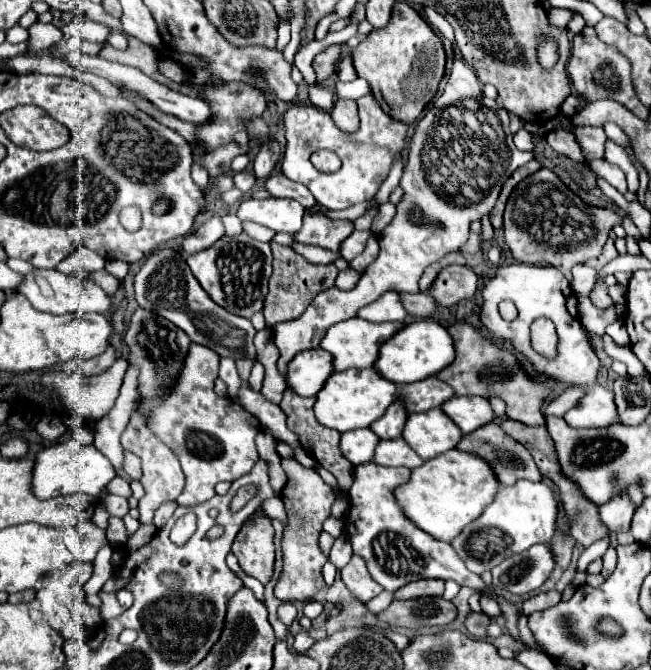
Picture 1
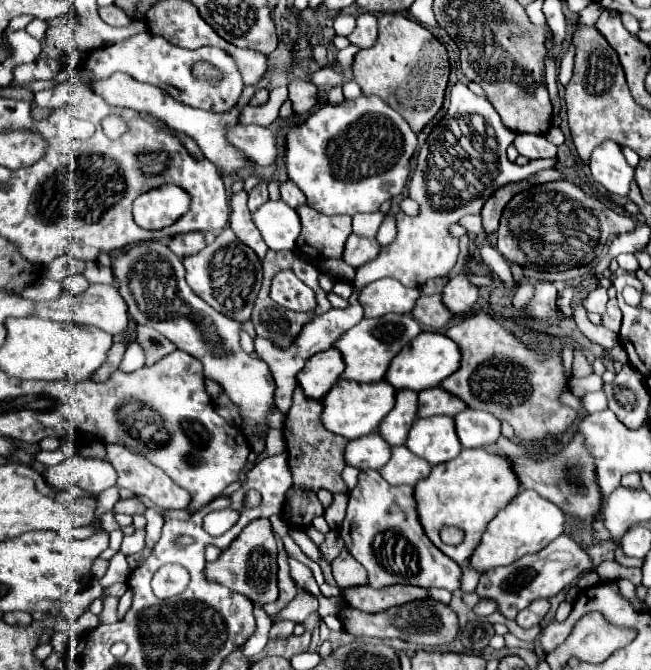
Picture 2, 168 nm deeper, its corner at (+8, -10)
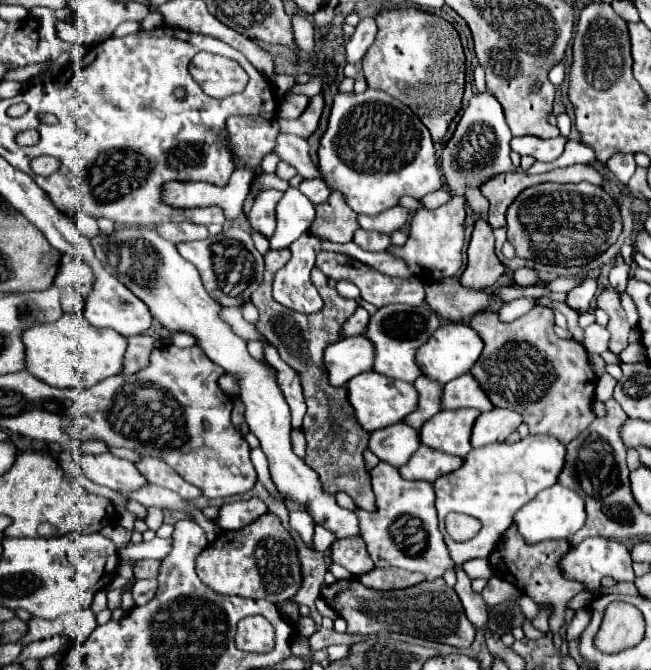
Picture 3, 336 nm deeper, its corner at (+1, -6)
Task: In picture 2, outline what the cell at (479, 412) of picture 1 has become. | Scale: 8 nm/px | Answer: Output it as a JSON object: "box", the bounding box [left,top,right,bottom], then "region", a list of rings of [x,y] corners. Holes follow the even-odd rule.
{"box":[454,409,500,447],"region":[[[466,409],[454,417],[456,433],[462,447],[494,445],[500,437],[500,421],[488,411]]]}

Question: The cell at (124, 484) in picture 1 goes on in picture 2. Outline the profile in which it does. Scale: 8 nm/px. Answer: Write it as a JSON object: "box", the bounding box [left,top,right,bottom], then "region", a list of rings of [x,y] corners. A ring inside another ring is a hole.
{"box":[114,497,146,515],"region":[[[136,497],[136,499],[126,499],[126,501],[118,501],[114,505],[114,513],[126,513],[126,515],[144,515],[146,505]]]}

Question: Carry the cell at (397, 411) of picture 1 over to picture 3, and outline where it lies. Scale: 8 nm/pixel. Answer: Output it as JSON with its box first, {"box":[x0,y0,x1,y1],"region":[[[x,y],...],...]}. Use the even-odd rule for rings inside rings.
{"box":[403,375,441,429],"region":[[[423,375],[413,385],[419,393],[419,403],[417,403],[417,409],[411,415],[407,415],[403,421],[419,429],[427,419],[431,419],[437,411],[441,411],[441,385]]]}

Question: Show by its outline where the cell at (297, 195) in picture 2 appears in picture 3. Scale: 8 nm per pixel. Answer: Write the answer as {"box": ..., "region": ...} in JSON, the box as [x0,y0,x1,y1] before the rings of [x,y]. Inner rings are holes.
{"box":[297,179,329,203],"region":[[[303,179],[301,185],[297,187],[311,203],[323,203],[329,197],[329,189],[325,187],[325,183],[321,179]]]}

